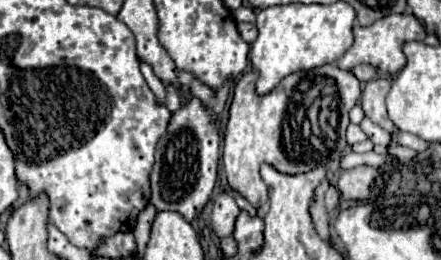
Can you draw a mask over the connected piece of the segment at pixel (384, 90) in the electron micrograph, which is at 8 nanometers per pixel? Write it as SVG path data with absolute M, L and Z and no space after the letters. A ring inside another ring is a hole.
M373 79L365 83L363 97L361 97L361 107L365 111L365 117L369 117L375 125L383 127L387 133L395 135L399 129L389 121L387 109L385 109L385 97L389 93L391 83L387 79Z

